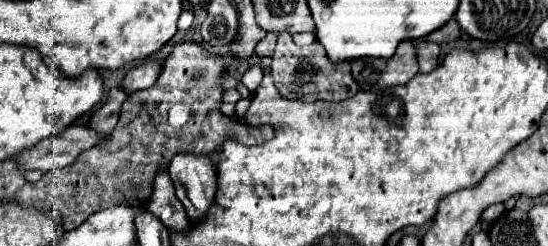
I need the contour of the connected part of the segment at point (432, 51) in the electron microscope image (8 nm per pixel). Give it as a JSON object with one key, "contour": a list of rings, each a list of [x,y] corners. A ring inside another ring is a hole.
{"contour":[[[430,41],[416,43],[416,59],[422,73],[430,73],[432,69],[436,69],[438,55],[440,55],[440,47],[436,43],[430,43]]]}

